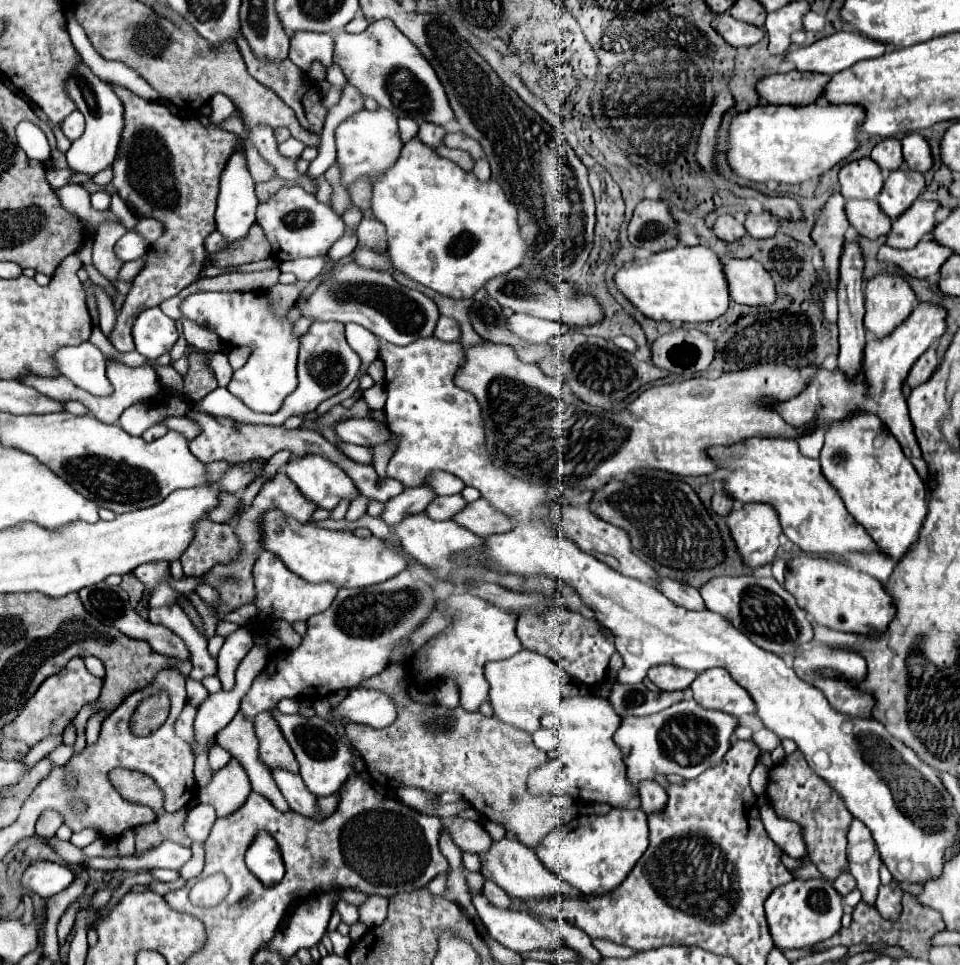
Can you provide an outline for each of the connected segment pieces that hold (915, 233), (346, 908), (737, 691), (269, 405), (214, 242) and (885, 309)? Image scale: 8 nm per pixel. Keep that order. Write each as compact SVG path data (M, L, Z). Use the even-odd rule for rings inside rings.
M917 200L893 222L891 232L887 234L887 244L895 248L913 248L925 234L929 234L937 226L935 214L941 208L943 206L939 202Z
M339 900L335 908L339 910L339 914L341 914L341 918L343 918L343 922L345 922L345 924L349 924L349 926L351 926L351 924L355 924L355 922L359 920L359 908L357 908L357 906L347 904L345 900Z
M709 668L697 674L697 680L691 684L691 692L703 708L721 710L733 716L755 712L755 702L749 692L733 682L729 672L723 668Z
M199 292L181 304L181 312L197 324L209 326L231 346L251 348L247 364L233 372L227 390L255 412L275 414L283 400L297 388L297 348L299 336L287 316L275 316L269 308L269 296L263 292Z
M213 232L213 234L209 236L209 240L205 240L205 246L207 246L207 252L209 252L209 254L215 254L217 250L221 250L223 244L225 244L225 238L223 238L219 232Z
M881 272L865 286L865 328L877 338L893 332L917 306L917 298L907 278L893 272Z

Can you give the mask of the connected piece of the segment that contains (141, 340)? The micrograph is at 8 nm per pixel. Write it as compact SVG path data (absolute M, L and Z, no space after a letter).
M149 308L137 316L133 338L137 352L155 360L173 348L177 342L177 328L175 322L161 312L161 308Z

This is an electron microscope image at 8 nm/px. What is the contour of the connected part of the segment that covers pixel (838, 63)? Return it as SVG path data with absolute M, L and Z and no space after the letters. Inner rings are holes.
M849 30L849 32L835 32L833 36L827 36L823 40L817 40L815 44L807 46L807 48L799 48L799 50L791 50L785 54L787 60L795 62L795 68L799 72L819 72L819 74L827 74L833 76L849 66L853 66L859 60L867 60L867 58L877 58L883 56L885 52L891 52L893 46L887 44L873 44L873 40L865 40L865 36L857 36L857 32Z

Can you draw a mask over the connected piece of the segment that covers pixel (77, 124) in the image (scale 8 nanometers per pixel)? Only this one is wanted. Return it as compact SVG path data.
M71 112L63 122L61 122L61 130L69 140L75 140L83 134L85 130L85 118L81 116L81 112Z

